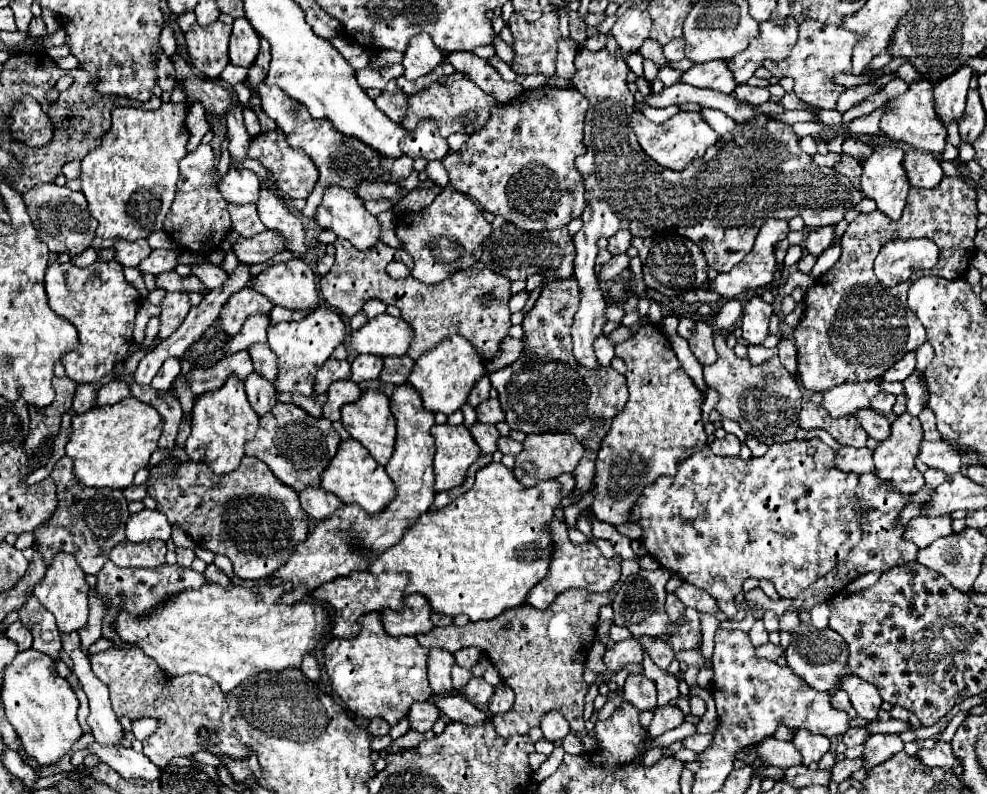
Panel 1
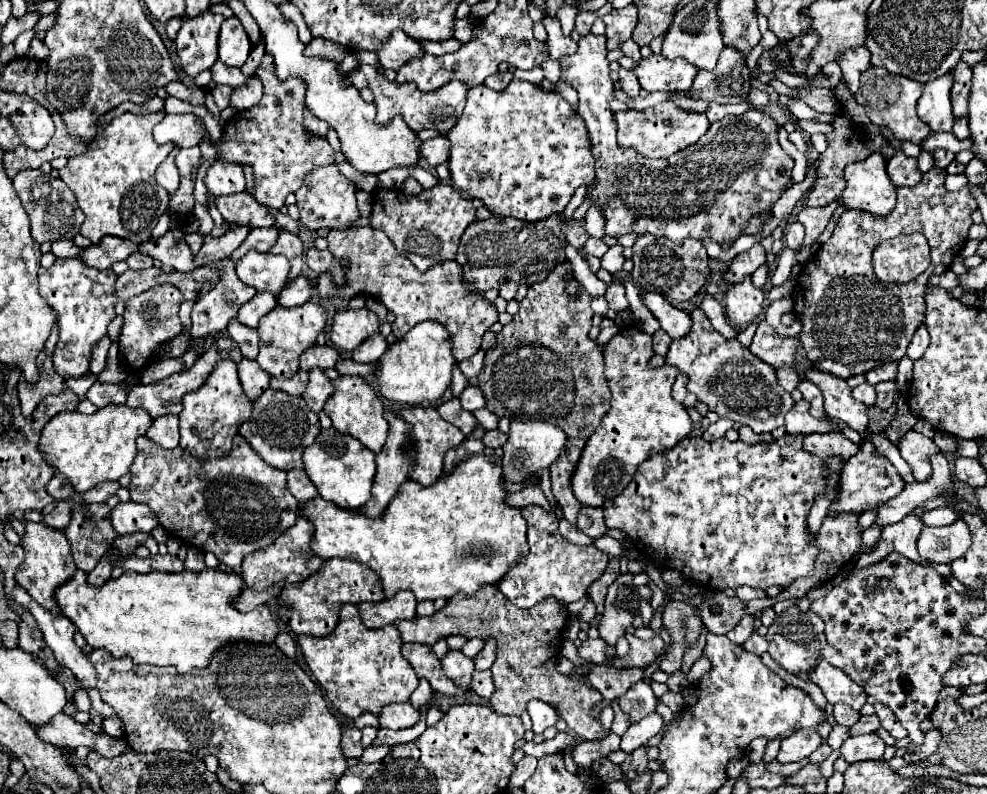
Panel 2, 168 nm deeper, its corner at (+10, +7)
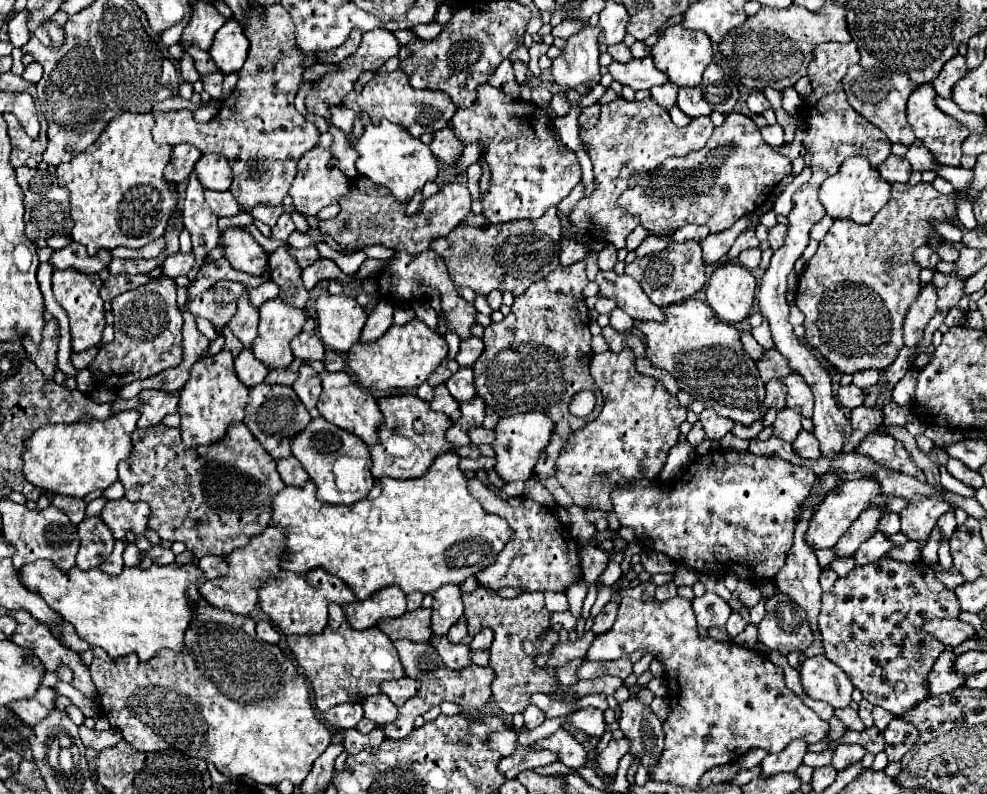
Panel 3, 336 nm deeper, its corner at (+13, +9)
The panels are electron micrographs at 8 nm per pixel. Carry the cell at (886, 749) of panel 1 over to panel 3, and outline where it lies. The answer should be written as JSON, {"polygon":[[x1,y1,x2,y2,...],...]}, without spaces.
{"polygon":[[839,744,833,750,833,758,831,758,831,766,839,772,855,762,859,762,865,756,865,748,859,744]]}

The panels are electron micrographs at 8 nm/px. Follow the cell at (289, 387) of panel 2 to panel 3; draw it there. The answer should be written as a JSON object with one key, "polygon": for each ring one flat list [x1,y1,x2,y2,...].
{"polygon":[[285,368,285,370,271,370,265,378,267,384,285,384,291,386,293,378,297,378,297,372,293,368]]}

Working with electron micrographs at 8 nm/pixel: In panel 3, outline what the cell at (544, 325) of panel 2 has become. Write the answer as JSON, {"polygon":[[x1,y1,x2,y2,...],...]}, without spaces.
{"polygon":[[579,260,573,266,557,266,549,276,529,286,529,290,515,298,511,312,499,322,489,324,483,334,485,350,473,364,475,390,499,416,511,416,519,412,541,412,555,422,549,444,539,456,535,474,539,478,551,478,557,454,567,442,567,436,591,420,597,418,603,398,595,392,597,406,587,418,569,414,567,406,579,390,593,390,593,378,589,374,591,332,589,332,589,308,581,294,587,284,585,262]]}

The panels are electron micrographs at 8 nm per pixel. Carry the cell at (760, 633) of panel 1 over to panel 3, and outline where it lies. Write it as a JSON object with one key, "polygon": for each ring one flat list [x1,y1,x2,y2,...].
{"polygon":[[731,612,731,616,729,616,729,620,727,620,725,628,727,628,727,632,729,632,731,636,737,636,739,632,743,632,745,622,743,622,743,618,741,618,737,612]]}

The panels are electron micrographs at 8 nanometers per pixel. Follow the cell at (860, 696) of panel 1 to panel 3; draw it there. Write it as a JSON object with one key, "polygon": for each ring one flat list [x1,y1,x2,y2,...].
{"polygon":[[825,656,805,658,799,666,803,690,813,700,823,700,833,708,847,708,851,702,853,684,849,676,829,662]]}

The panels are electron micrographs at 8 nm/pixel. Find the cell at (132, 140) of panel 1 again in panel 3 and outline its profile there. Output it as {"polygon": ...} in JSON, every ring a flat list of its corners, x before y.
{"polygon":[[121,114,101,132,101,136,81,154,57,166,57,180,69,190,71,204,71,238,87,248,93,256,97,250,113,250,117,246,141,248,165,234,167,220,177,208,177,190,169,186,163,178,163,170,171,160,171,146,159,146,151,138,151,128,155,126,151,114]]}

